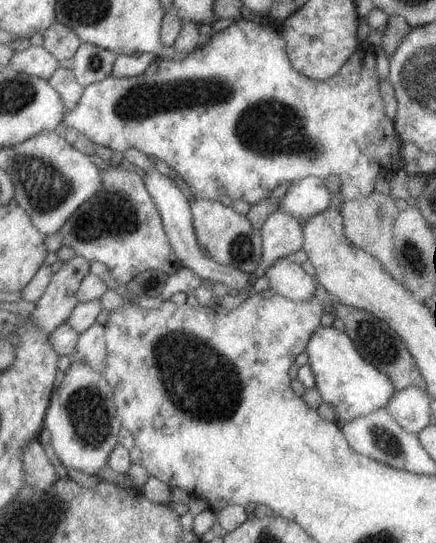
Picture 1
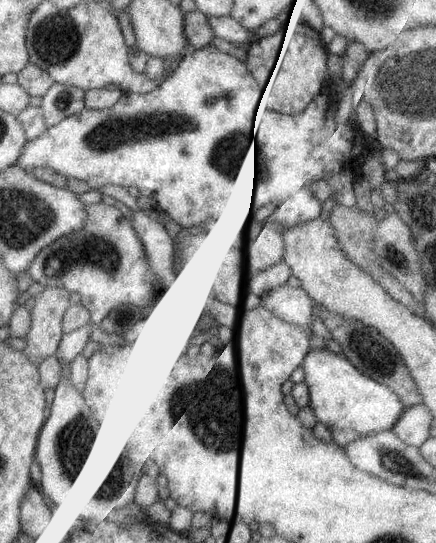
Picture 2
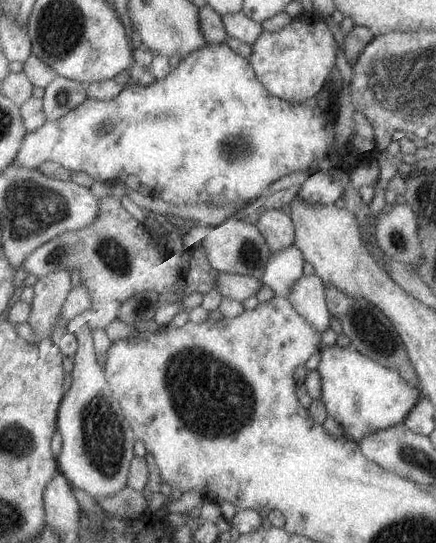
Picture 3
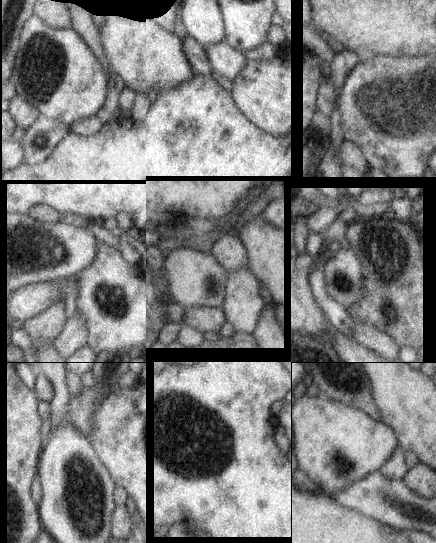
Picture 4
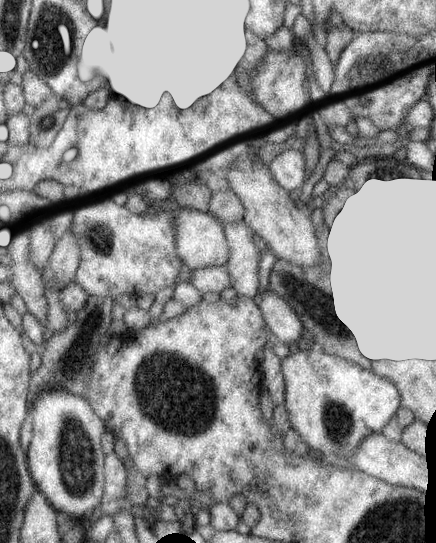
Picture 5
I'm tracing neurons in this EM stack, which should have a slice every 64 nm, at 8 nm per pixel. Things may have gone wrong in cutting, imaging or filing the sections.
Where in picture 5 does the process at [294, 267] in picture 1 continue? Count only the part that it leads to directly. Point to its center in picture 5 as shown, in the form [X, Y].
[283, 322]

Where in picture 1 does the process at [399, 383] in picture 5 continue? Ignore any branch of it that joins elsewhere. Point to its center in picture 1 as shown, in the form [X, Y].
[355, 278]

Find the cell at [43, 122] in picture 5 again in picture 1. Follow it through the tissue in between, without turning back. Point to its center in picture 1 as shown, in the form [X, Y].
[91, 64]

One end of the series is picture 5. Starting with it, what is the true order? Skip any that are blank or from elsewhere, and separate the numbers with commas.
5, 4, 3, 2, 1

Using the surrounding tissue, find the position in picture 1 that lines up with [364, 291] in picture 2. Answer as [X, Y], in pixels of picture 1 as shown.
[370, 276]

